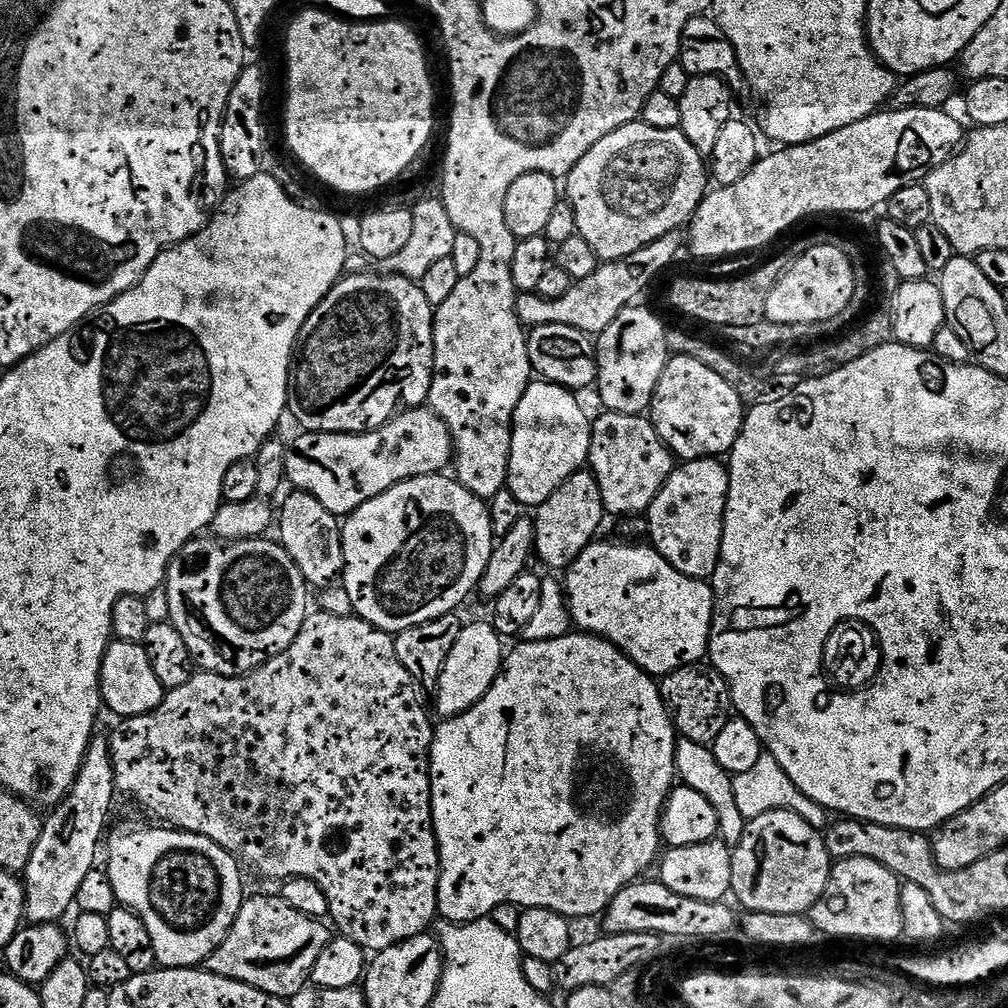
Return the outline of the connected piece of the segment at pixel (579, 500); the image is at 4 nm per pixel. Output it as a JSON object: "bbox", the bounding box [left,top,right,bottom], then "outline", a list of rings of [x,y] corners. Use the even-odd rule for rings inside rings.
{"bbox":[534,470,606,569],"outline":[[[581,470],[575,472],[568,481],[546,502],[542,502],[534,512],[534,552],[544,564],[552,568],[567,569],[568,565],[576,559],[576,555],[588,543],[597,539],[596,531],[600,523],[606,519],[604,503],[591,471]]]}

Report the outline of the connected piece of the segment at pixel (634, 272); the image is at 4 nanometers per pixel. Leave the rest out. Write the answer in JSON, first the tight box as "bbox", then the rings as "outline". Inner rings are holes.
{"bbox":[516,230,682,334],"outline":[[[669,230],[662,238],[634,250],[626,258],[618,258],[597,263],[590,275],[573,282],[560,298],[547,300],[535,292],[522,292],[516,298],[516,317],[518,322],[528,330],[546,324],[573,327],[585,334],[599,334],[606,330],[611,320],[624,308],[636,300],[635,296],[671,262],[676,251],[682,248],[682,240]]]}

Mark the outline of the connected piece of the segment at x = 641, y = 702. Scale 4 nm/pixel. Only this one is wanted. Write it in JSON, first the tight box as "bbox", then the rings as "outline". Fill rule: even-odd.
{"bbox":[428,630,678,924],"outline":[[[570,630],[564,636],[558,638],[550,638],[549,640],[524,640],[516,649],[509,651],[505,655],[504,662],[500,666],[500,672],[496,675],[496,680],[486,694],[474,706],[470,706],[470,710],[466,710],[457,716],[450,716],[441,719],[435,725],[432,734],[432,749],[428,751],[428,776],[432,780],[432,828],[436,832],[436,845],[440,851],[440,881],[438,882],[438,894],[436,902],[438,912],[441,917],[455,924],[465,924],[471,920],[482,920],[493,915],[499,904],[520,904],[521,909],[525,908],[545,908],[546,910],[554,910],[558,914],[575,918],[575,916],[592,916],[603,913],[609,902],[613,900],[627,884],[639,881],[642,873],[651,863],[657,861],[658,853],[661,851],[662,845],[662,809],[665,807],[666,801],[669,799],[670,793],[673,791],[673,782],[677,779],[675,750],[678,733],[674,725],[672,725],[672,717],[668,714],[668,707],[665,706],[663,698],[660,696],[660,685],[648,673],[643,672],[641,668],[632,661],[629,656],[618,646],[614,646],[609,640],[605,640],[603,636],[594,636],[590,632],[582,632],[579,630]]]}

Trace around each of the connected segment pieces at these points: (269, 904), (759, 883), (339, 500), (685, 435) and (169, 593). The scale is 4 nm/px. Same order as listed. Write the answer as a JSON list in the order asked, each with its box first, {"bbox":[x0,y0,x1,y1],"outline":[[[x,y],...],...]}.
[{"bbox":[207,894,330,998],"outline":[[[276,894],[260,896],[257,900],[245,899],[238,910],[238,918],[234,918],[234,926],[228,931],[223,942],[208,956],[207,971],[249,984],[271,996],[290,998],[309,983],[314,964],[330,941],[329,925],[324,923],[323,919],[313,918],[294,910],[294,906],[290,906]]]},{"bbox":[731,810,833,914],"outline":[[[770,810],[758,818],[747,821],[740,842],[732,848],[731,895],[740,902],[741,909],[749,912],[804,914],[826,890],[826,882],[832,872],[833,863],[832,856],[826,850],[821,829],[810,826],[806,818],[790,810]]]},{"bbox":[284,406,453,518],"outline":[[[427,406],[408,408],[392,417],[386,424],[377,426],[373,432],[305,432],[299,433],[293,444],[287,445],[284,454],[284,475],[293,489],[308,492],[326,510],[338,518],[346,518],[358,506],[370,502],[378,494],[390,490],[400,480],[415,476],[435,476],[453,463],[452,436],[448,433],[446,422],[438,418]]]},{"bbox":[650,355,746,461],"outline":[[[673,355],[658,378],[657,388],[652,394],[650,419],[656,427],[656,433],[662,438],[664,445],[672,452],[673,457],[681,461],[706,460],[720,458],[732,451],[738,438],[740,428],[744,425],[746,404],[740,401],[741,393],[736,385],[726,382],[722,374],[714,374],[710,366],[702,366],[689,356]]]},{"bbox":[162,538,310,676],"outline":[[[197,538],[188,541],[183,550],[168,563],[168,573],[165,574],[162,585],[166,590],[166,598],[170,602],[168,620],[176,627],[178,634],[182,634],[182,642],[186,642],[193,661],[203,671],[216,672],[220,676],[245,676],[247,672],[253,672],[260,665],[267,662],[269,658],[278,655],[280,652],[285,652],[292,645],[294,638],[302,630],[304,621],[310,615],[310,607],[308,608],[310,585],[304,581],[303,574],[300,573],[298,566],[290,558],[290,554],[286,554],[286,550],[280,547],[275,539],[257,538],[254,540],[230,540],[227,542],[215,538],[204,539]]]}]

